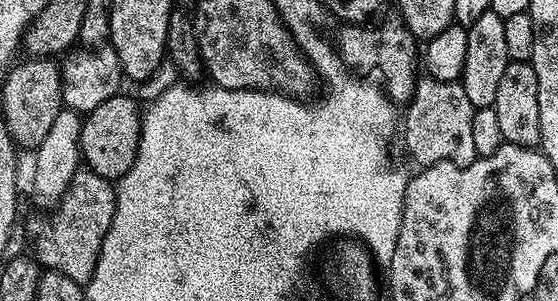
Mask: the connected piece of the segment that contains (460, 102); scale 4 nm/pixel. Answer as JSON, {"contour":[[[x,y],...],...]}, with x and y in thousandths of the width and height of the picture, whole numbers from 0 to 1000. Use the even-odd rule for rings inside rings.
{"contour":[[[753,256],[744,276],[737,336],[728,342],[729,395],[720,395],[722,472],[737,525],[753,555],[803,538],[839,551],[853,532],[848,478],[848,385],[853,359],[841,346],[828,269],[799,272],[781,259]]]}

